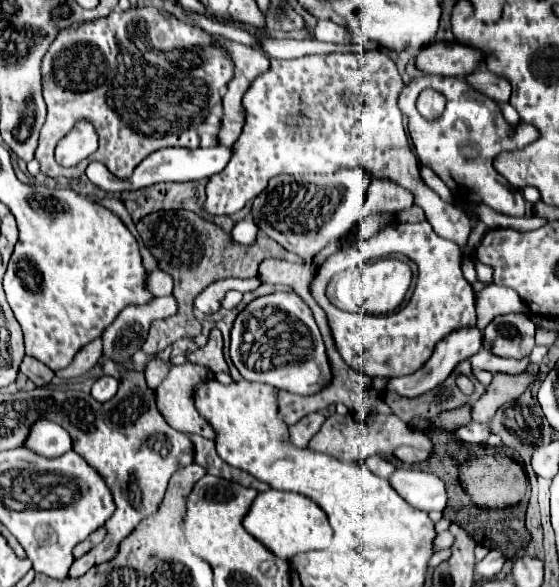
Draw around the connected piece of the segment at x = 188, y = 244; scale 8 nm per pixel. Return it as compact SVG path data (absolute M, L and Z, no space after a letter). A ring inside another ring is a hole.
M162 211L144 217L136 223L140 239L158 259L162 271L170 273L174 279L174 297L178 301L178 313L164 321L154 321L148 333L148 339L142 347L146 355L158 355L168 345L172 345L180 337L196 337L202 331L200 321L194 317L194 297L204 291L212 281L226 279L226 277L256 277L258 265L268 259L288 259L298 261L296 255L282 249L274 239L266 233L260 233L254 245L238 245L228 239L228 235L210 221L204 221L200 215L192 211ZM188 261L188 263L180 263Z

